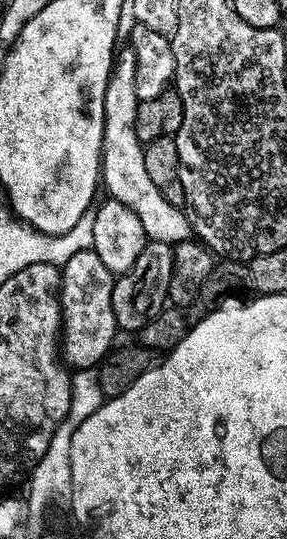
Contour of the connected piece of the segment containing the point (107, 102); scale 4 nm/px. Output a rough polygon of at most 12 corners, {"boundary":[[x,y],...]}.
{"boundary":[[116,51],[103,96],[101,178],[149,240],[176,244],[191,218],[147,176],[135,134],[136,54]]}

